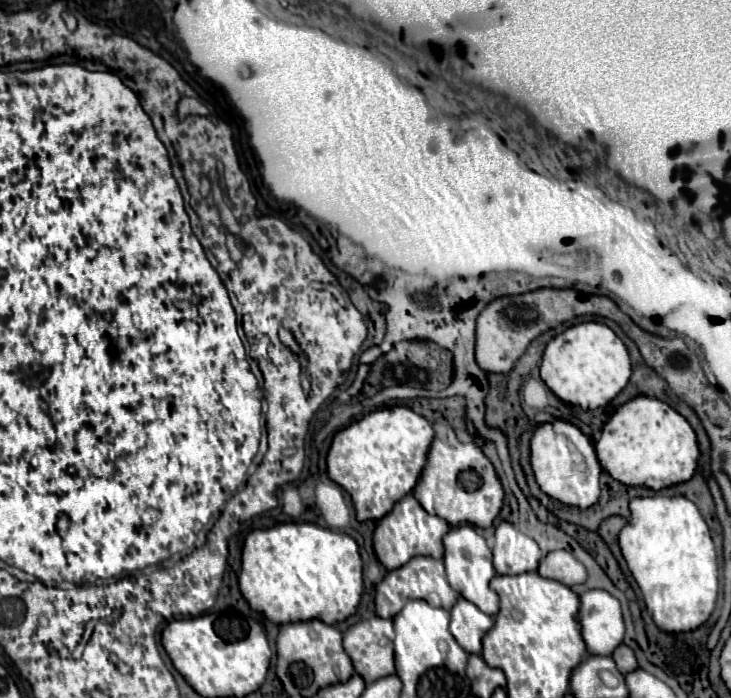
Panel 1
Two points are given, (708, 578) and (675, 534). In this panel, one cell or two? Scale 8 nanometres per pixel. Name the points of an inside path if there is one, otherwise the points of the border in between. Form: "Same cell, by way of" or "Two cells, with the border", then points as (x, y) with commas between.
Same cell, by way of (698, 552)

